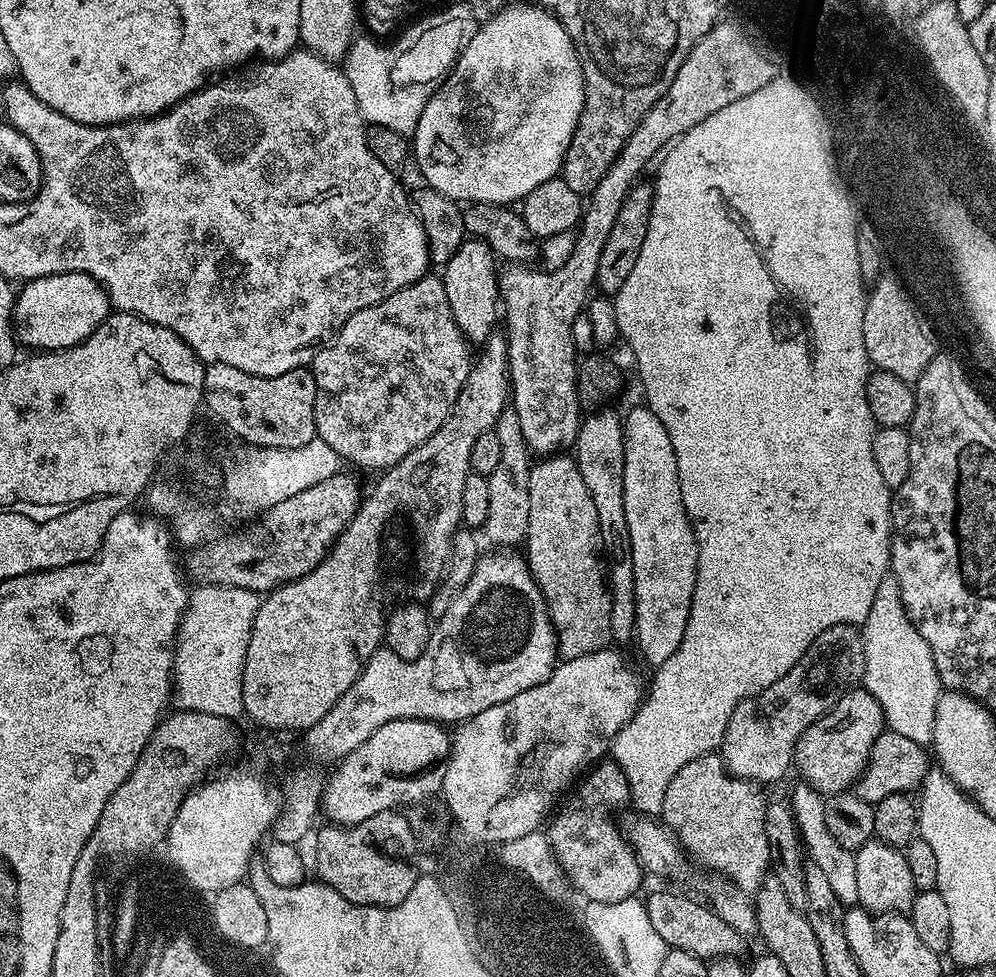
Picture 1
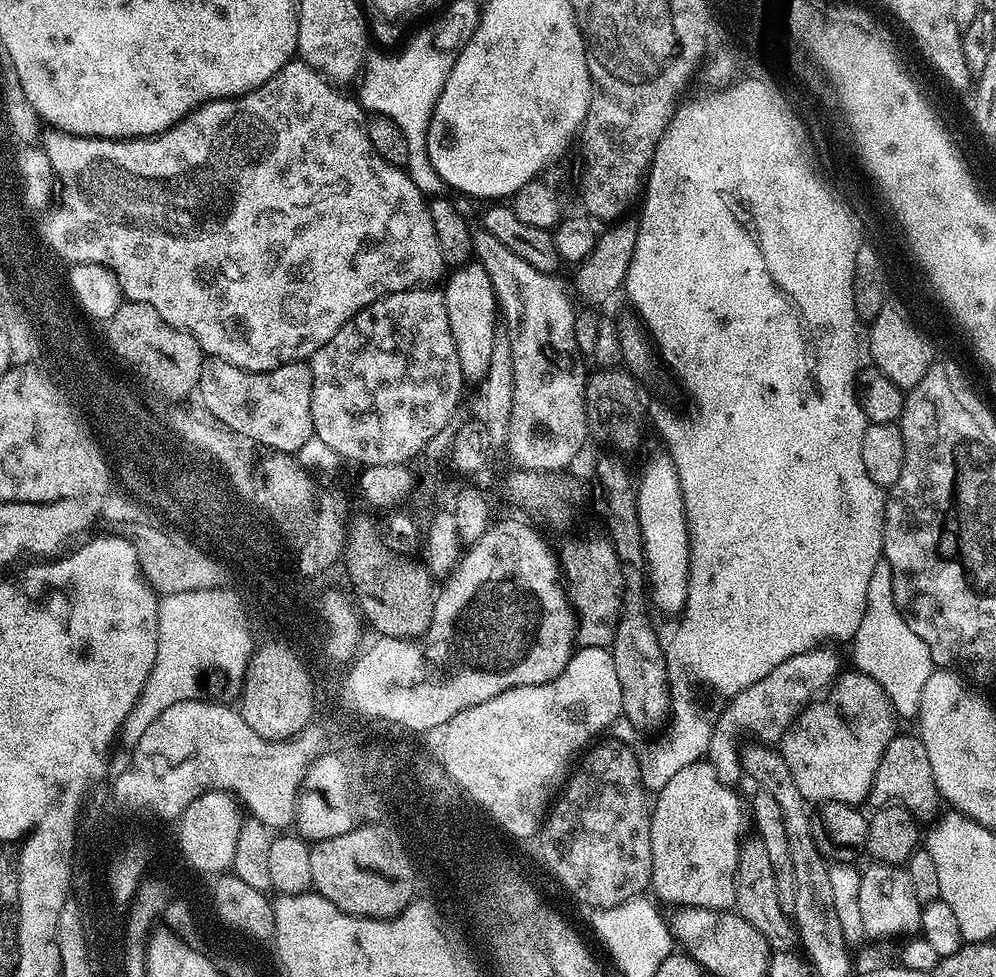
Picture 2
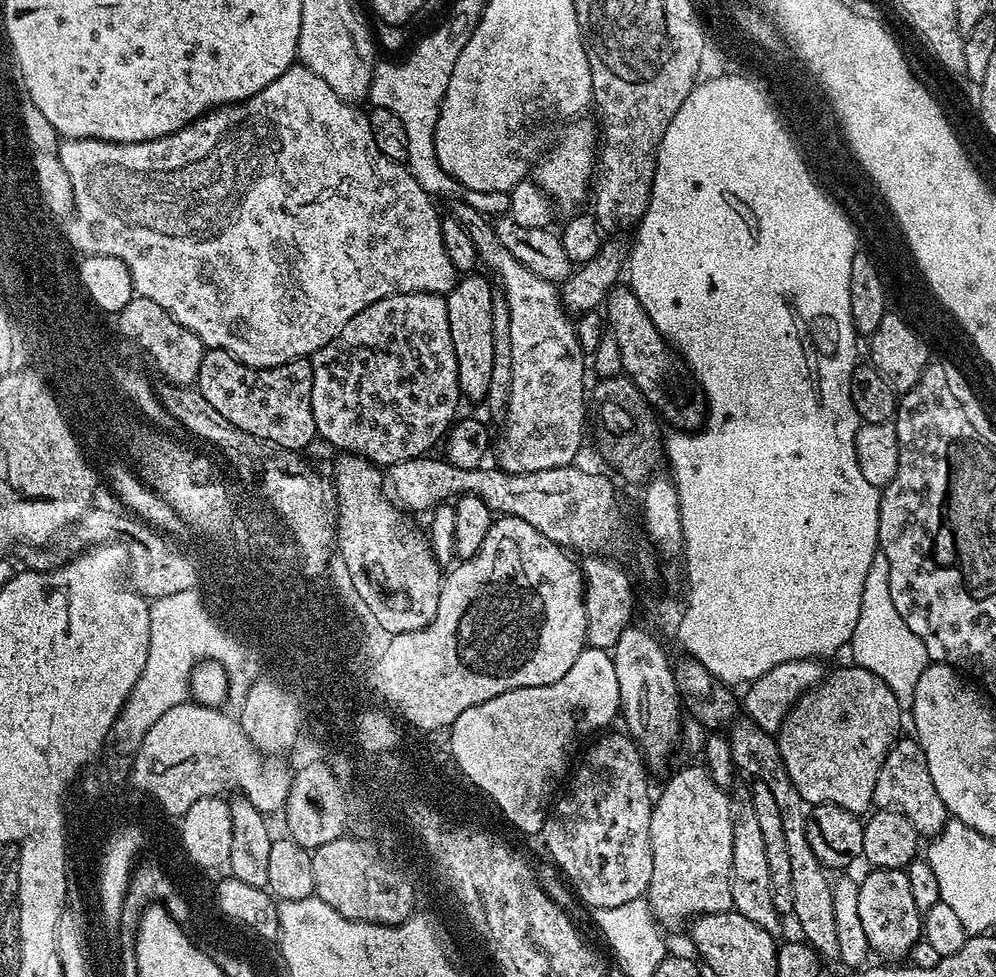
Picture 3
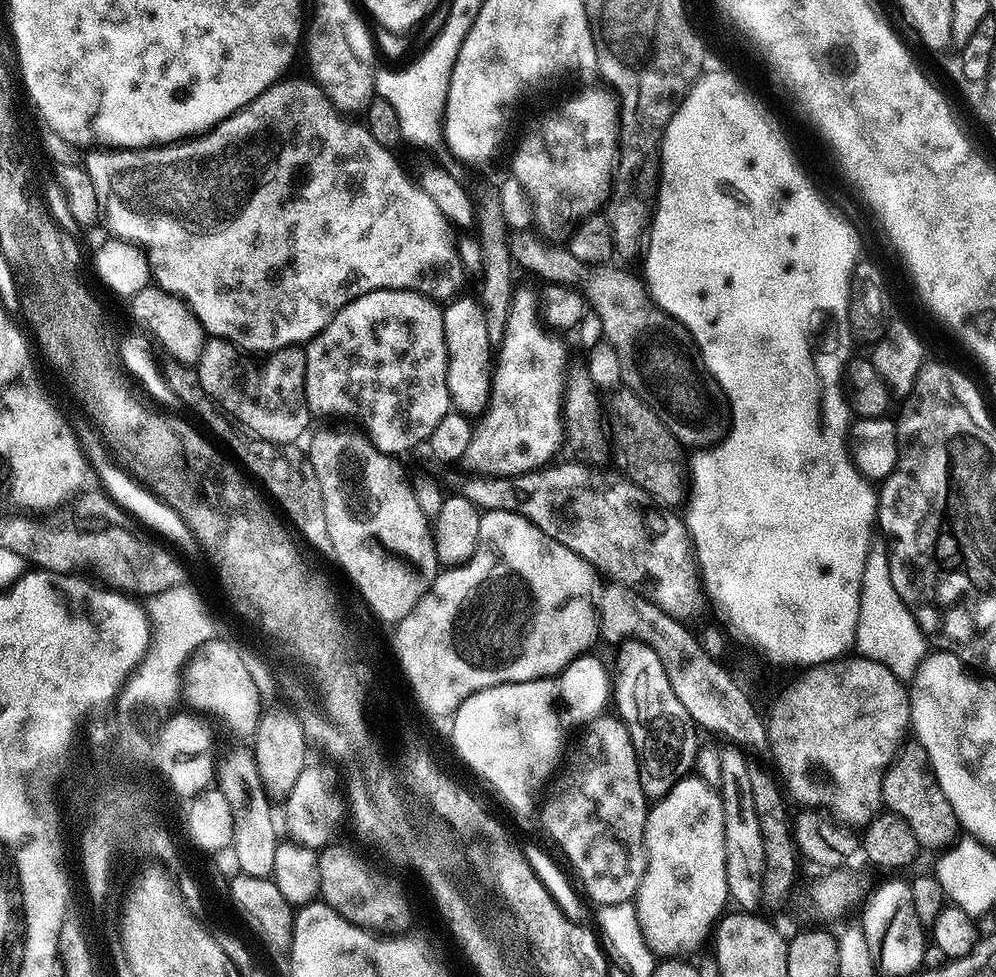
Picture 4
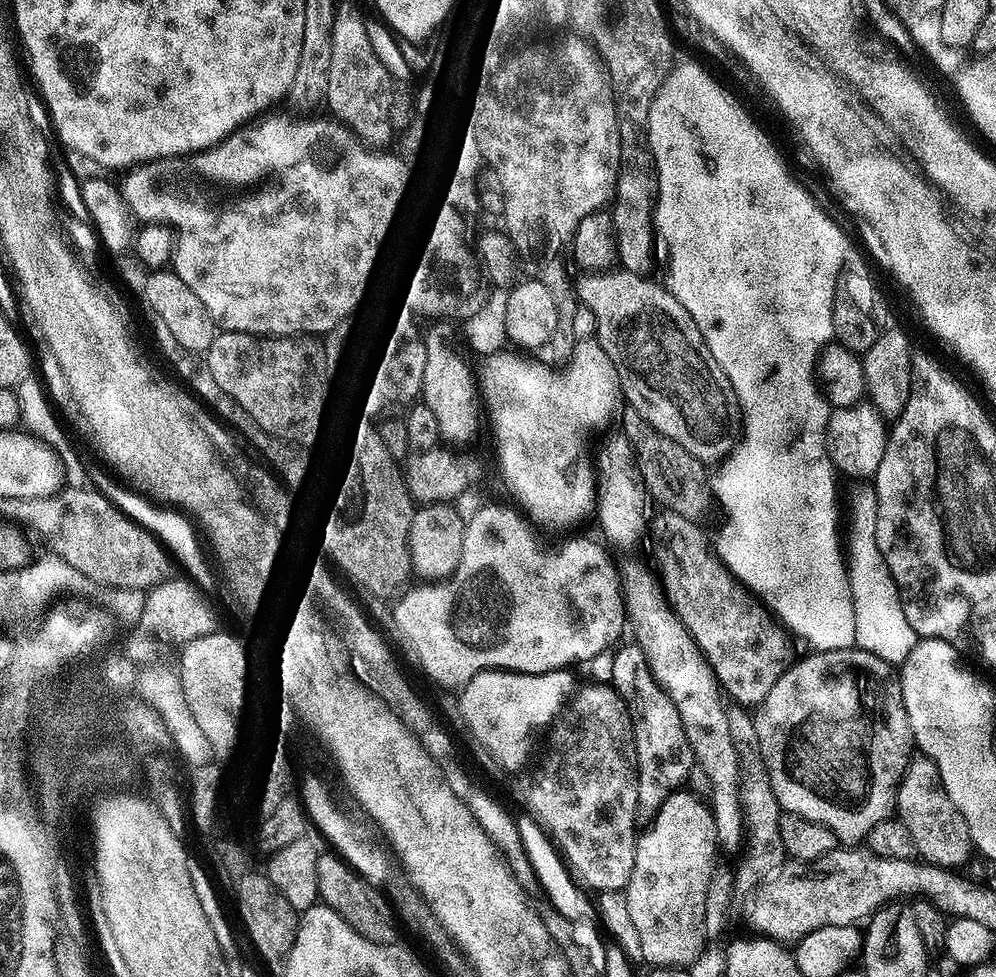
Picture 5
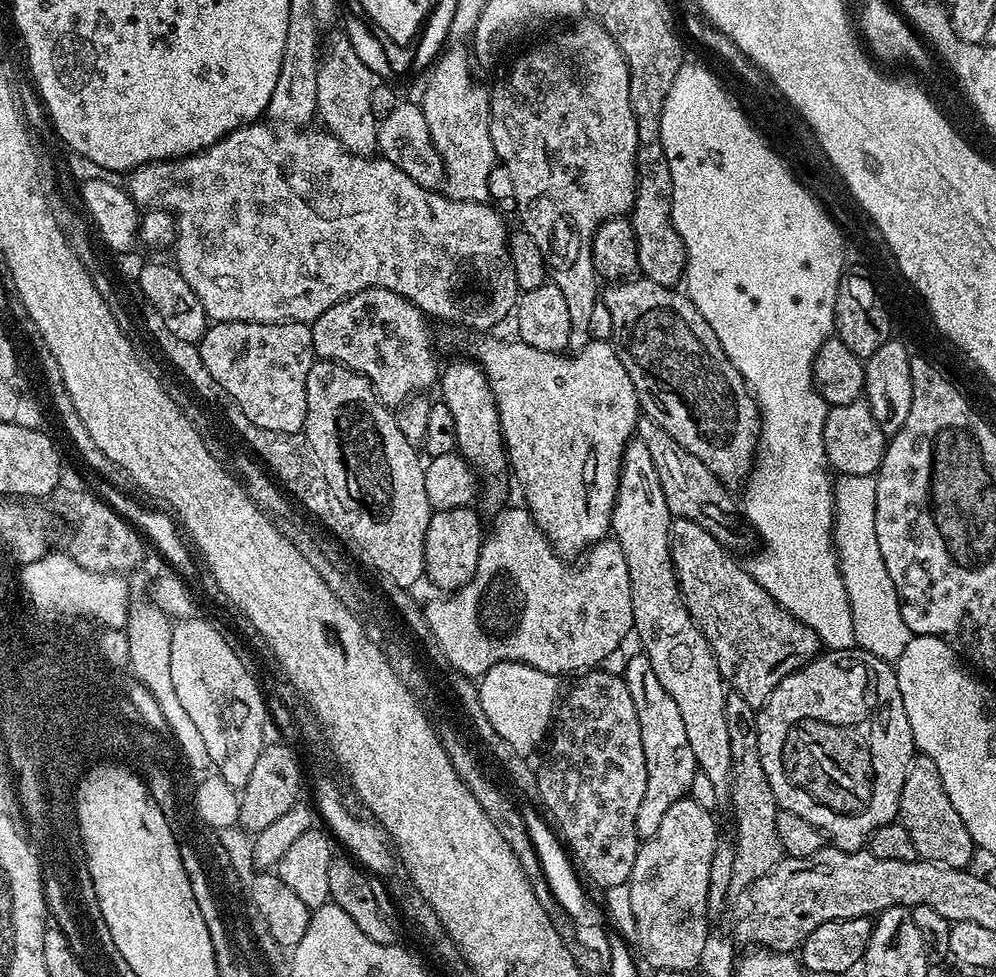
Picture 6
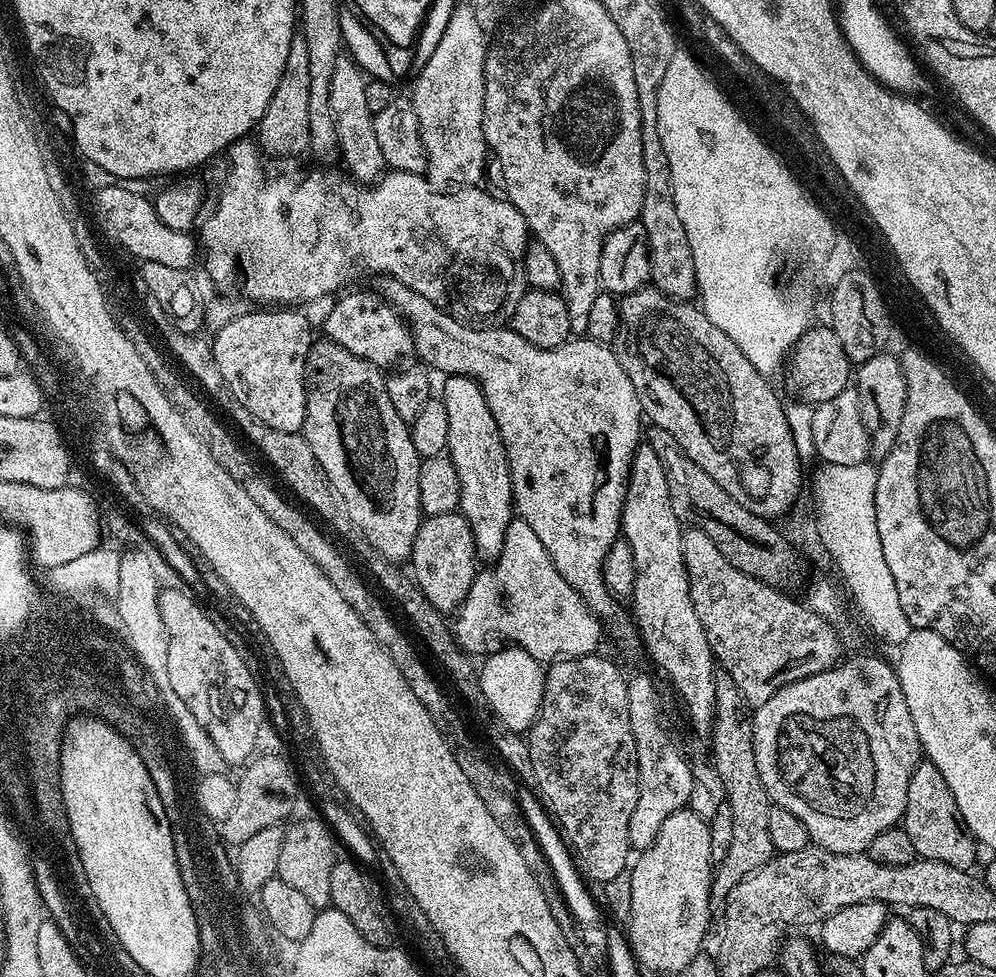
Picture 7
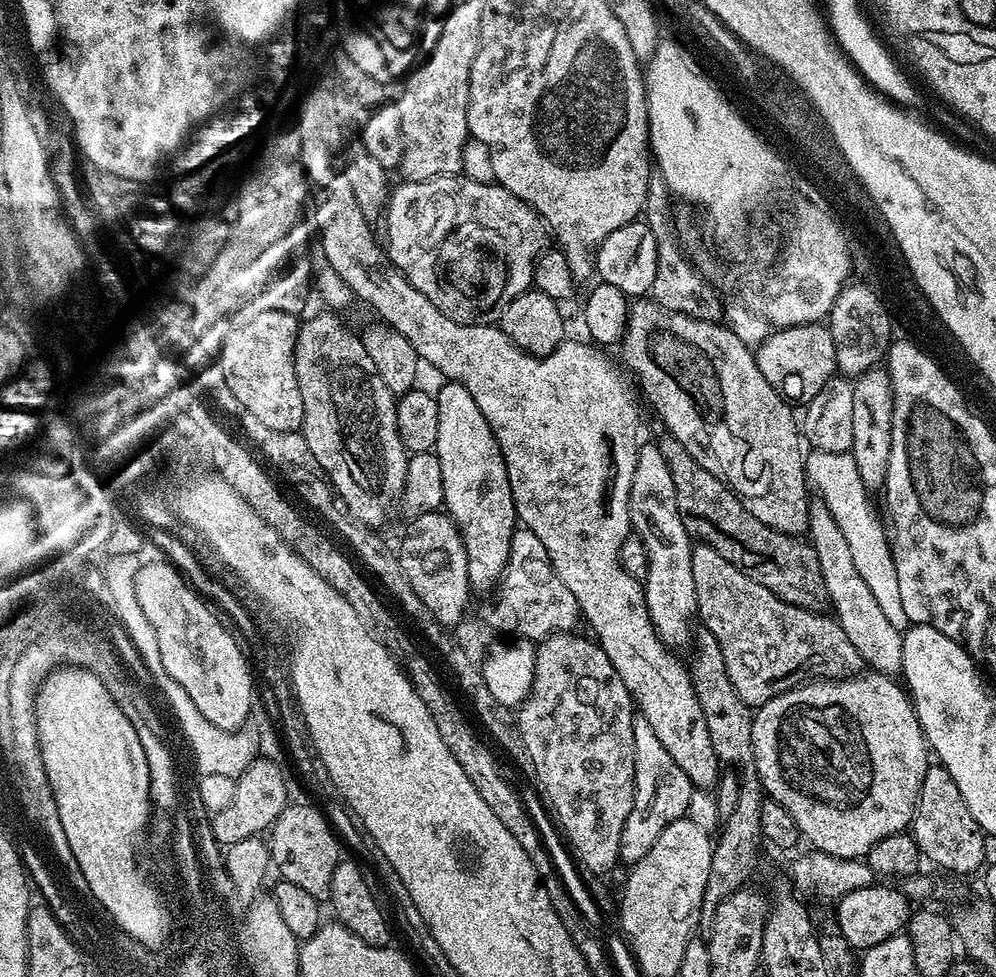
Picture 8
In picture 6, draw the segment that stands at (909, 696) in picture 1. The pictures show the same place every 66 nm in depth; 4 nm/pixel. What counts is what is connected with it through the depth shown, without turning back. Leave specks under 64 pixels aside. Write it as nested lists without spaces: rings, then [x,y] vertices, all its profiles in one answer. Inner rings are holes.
[[[840,476],[832,489],[832,503],[832,543],[854,618],[856,644],[878,658],[895,661],[902,650],[906,650],[910,633],[906,622],[902,622],[900,596],[894,582],[890,582],[886,562],[882,562],[882,550],[878,550],[878,538],[874,530],[876,476]]]

